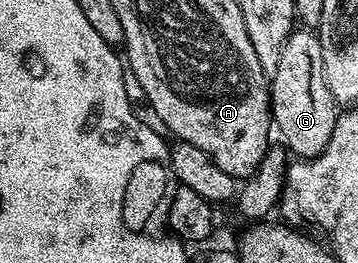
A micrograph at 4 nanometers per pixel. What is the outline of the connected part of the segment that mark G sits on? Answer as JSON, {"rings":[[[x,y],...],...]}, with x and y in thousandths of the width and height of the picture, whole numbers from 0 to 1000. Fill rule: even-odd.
{"rings":[[[827,106],[785,198],[768,278],[754,285],[757,441],[765,490],[779,494],[788,551],[827,605],[866,608],[919,548],[941,445],[941,392],[908,319],[897,259],[897,167],[866,110]]]}

